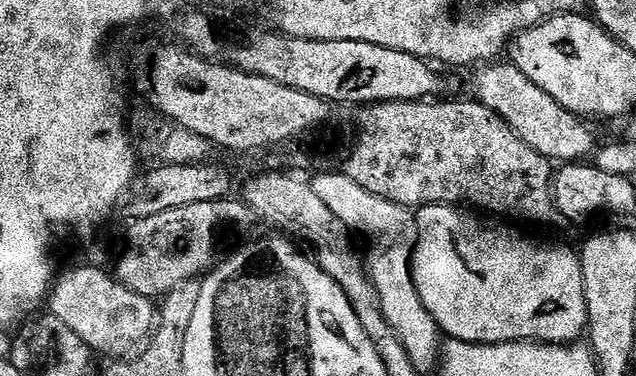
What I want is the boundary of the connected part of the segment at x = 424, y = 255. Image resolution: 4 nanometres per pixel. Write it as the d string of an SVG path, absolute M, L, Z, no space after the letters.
M432 203L429 207L419 208L416 215L416 235L414 231L414 246L412 249L412 280L418 297L430 313L430 317L448 339L460 339L464 343L547 343L549 345L572 345L576 339L585 334L588 325L586 313L586 293L582 285L582 265L579 254L571 251L564 243L543 243L540 239L531 239L520 231L515 231L507 222L496 217L485 217L472 209L465 209L460 205L446 203Z

